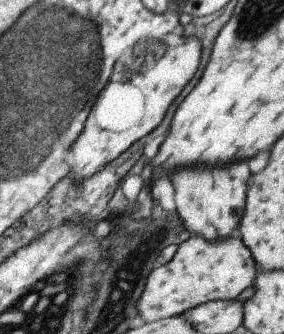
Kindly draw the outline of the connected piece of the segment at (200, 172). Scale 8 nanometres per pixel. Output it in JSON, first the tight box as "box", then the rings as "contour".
{"box":[170,162,246,241],"contour":[[[232,162],[208,168],[180,168],[170,174],[174,184],[176,214],[191,234],[203,236],[207,241],[230,235],[244,214],[246,202],[246,162]]]}

